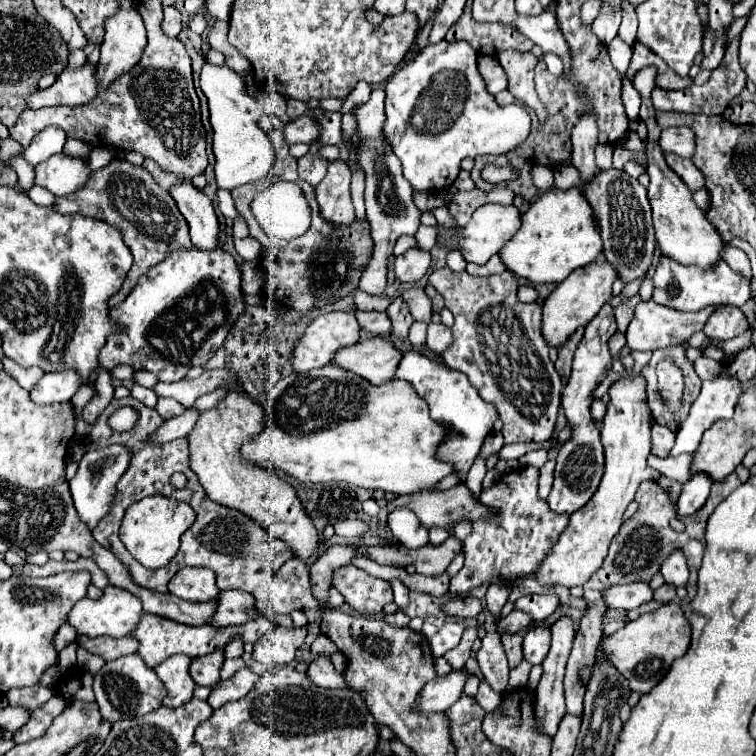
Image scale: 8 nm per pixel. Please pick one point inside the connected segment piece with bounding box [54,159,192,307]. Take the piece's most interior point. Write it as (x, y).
(125, 195)

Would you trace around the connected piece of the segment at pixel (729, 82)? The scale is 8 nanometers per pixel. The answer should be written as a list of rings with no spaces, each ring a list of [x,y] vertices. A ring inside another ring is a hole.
[[[738,37],[728,45],[726,55],[718,69],[712,71],[712,77],[704,85],[692,85],[680,91],[664,91],[656,87],[652,91],[652,103],[658,111],[678,111],[678,113],[704,113],[704,115],[722,115],[730,101],[740,95],[740,91],[746,87],[746,75],[738,65]]]

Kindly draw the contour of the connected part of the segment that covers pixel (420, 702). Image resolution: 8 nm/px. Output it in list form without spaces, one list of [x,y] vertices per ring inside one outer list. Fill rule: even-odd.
[[[466,669],[452,671],[446,677],[434,677],[420,691],[420,699],[416,699],[416,711],[420,711],[420,715],[444,713],[448,707],[452,707],[452,703],[456,703],[456,699],[460,699],[464,681]]]

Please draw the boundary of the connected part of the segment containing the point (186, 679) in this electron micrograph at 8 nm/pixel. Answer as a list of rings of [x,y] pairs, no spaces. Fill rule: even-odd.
[[[172,655],[158,665],[158,677],[166,685],[168,695],[164,699],[166,707],[180,707],[192,699],[196,683],[188,675],[192,659],[188,655]]]

